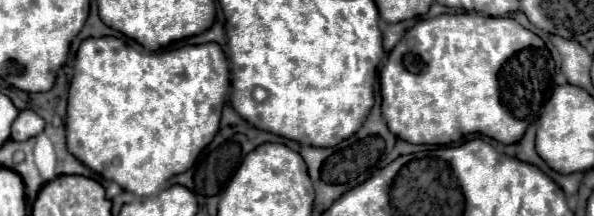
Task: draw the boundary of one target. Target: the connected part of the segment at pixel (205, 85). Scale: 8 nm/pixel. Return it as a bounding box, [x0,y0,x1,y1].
[67,36,230,196]

